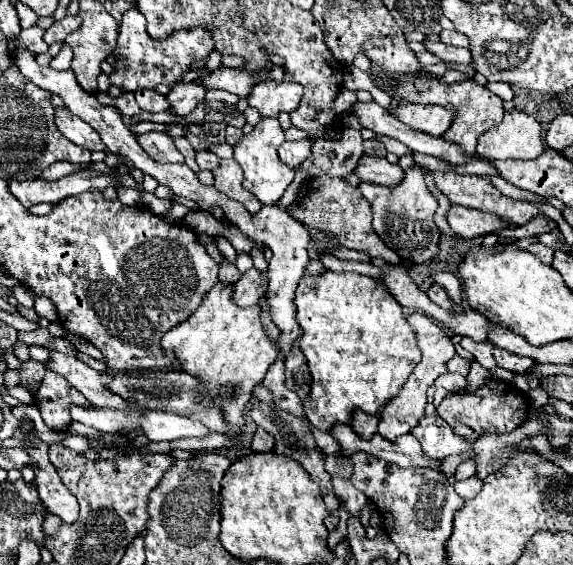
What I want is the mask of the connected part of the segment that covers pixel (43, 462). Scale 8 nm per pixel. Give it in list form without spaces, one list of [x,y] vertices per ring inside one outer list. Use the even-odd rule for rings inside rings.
[[[30,438],[30,440],[26,440],[26,444],[34,444],[32,448],[26,448],[26,452],[38,462],[36,486],[38,486],[40,500],[62,522],[74,524],[78,520],[78,502],[68,492],[68,488],[60,482],[60,476],[56,474],[54,466],[50,464],[50,460],[48,460],[48,444],[40,442],[38,438]]]

